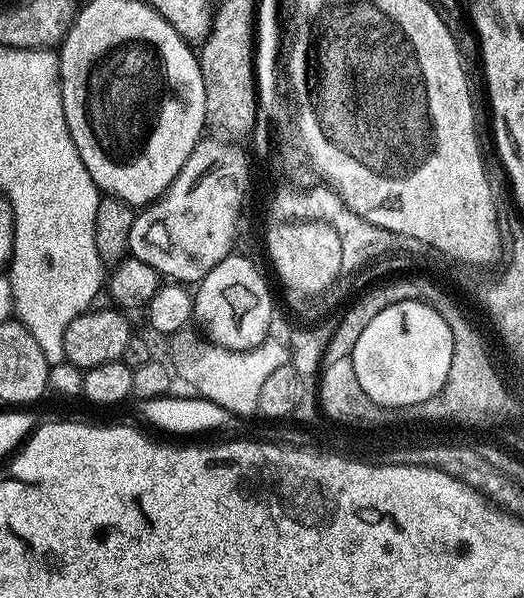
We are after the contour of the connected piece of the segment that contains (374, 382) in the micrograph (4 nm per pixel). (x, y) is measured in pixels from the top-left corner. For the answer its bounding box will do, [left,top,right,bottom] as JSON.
[353,300,453,406]

